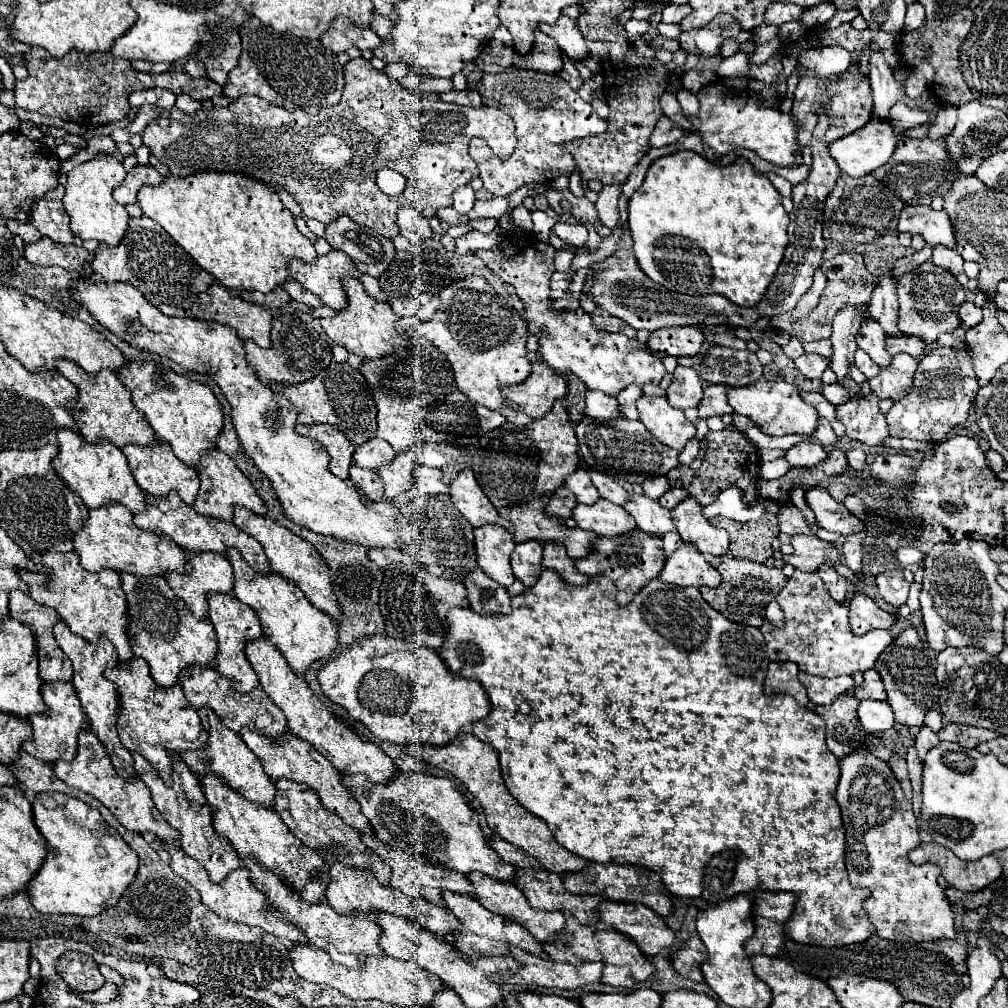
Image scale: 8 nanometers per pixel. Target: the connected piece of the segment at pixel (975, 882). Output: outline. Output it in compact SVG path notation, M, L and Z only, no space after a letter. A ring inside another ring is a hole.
M921 843L909 853L909 859L913 865L937 865L947 883L959 891L981 891L1001 877L1001 865L995 855L977 861L961 861L947 847L939 847L939 843Z

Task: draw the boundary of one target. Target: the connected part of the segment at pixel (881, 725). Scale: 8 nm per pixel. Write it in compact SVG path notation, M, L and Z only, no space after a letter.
M861 701L859 705L859 721L867 731L887 731L895 725L893 709L887 701Z

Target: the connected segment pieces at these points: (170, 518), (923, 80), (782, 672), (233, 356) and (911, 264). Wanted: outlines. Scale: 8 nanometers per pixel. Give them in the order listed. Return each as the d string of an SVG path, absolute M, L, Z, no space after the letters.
M169 491L165 497L153 497L147 495L147 509L141 513L133 515L133 523L139 529L145 531L153 531L157 535L167 535L171 537L179 547L195 551L195 553L203 553L203 551L213 551L213 553L223 553L227 551L227 545L233 545L239 549L239 553L243 555L243 559L249 563L249 567L253 567L253 571L259 573L269 573L271 565L267 561L267 555L263 553L263 547L259 545L259 541L251 535L247 535L245 531L241 531L239 527L235 527L231 521L221 521L221 519L213 519L213 517L205 517L199 515L197 511L189 509L181 497L177 495L177 491Z
M923 63L923 65L915 67L909 73L907 81L905 81L905 93L907 93L907 97L911 97L911 99L921 97L929 89L929 85L933 83L933 75L935 75L935 71L933 71L933 67L929 63Z
M769 663L767 669L767 677L765 677L765 695L773 695L773 693L789 693L797 699L797 703L807 705L807 693L805 687L801 687L799 679L797 679L799 667L797 663Z
M81 279L73 283L73 299L85 305L103 327L125 339L129 345L167 355L183 369L213 377L231 405L231 421L243 451L253 459L257 469L267 475L285 515L293 523L363 547L405 549L419 541L415 527L393 503L365 503L365 495L353 487L351 479L339 479L329 471L329 453L325 447L295 433L297 409L285 399L285 395L271 391L259 381L255 369L249 367L245 359L243 341L231 327L217 321L167 317L127 283L109 285Z
M925 245L925 249L923 249L923 251L913 253L913 255L907 255L907 257L903 257L903 259L895 261L895 267L893 267L893 271L891 271L891 273L893 273L893 277L895 277L895 279L899 279L901 275L905 275L905 273L913 271L915 267L919 267L921 263L929 261L929 259L931 259L931 251L933 251L933 247Z

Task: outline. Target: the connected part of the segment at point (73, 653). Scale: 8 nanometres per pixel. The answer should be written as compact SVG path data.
M59 619L53 627L53 633L55 633L55 639L59 643L59 647L65 651L65 655L71 659L73 663L73 685L75 685L75 691L77 691L77 697L81 701L81 707L85 711L85 715L89 717L89 725L91 725L91 731L99 737L99 741L103 743L103 747L107 749L109 757L111 757L111 763L113 767L117 769L117 773L125 779L129 777L135 777L135 769L133 769L133 757L131 753L121 745L119 741L119 735L117 735L117 709L119 709L119 699L117 699L117 691L113 689L113 683L105 679L103 671L105 667L115 667L117 665L117 653L115 653L115 647L109 643L109 639L105 639L105 635L101 635L95 643L89 643L85 641L83 637L77 637L69 631L69 627Z

